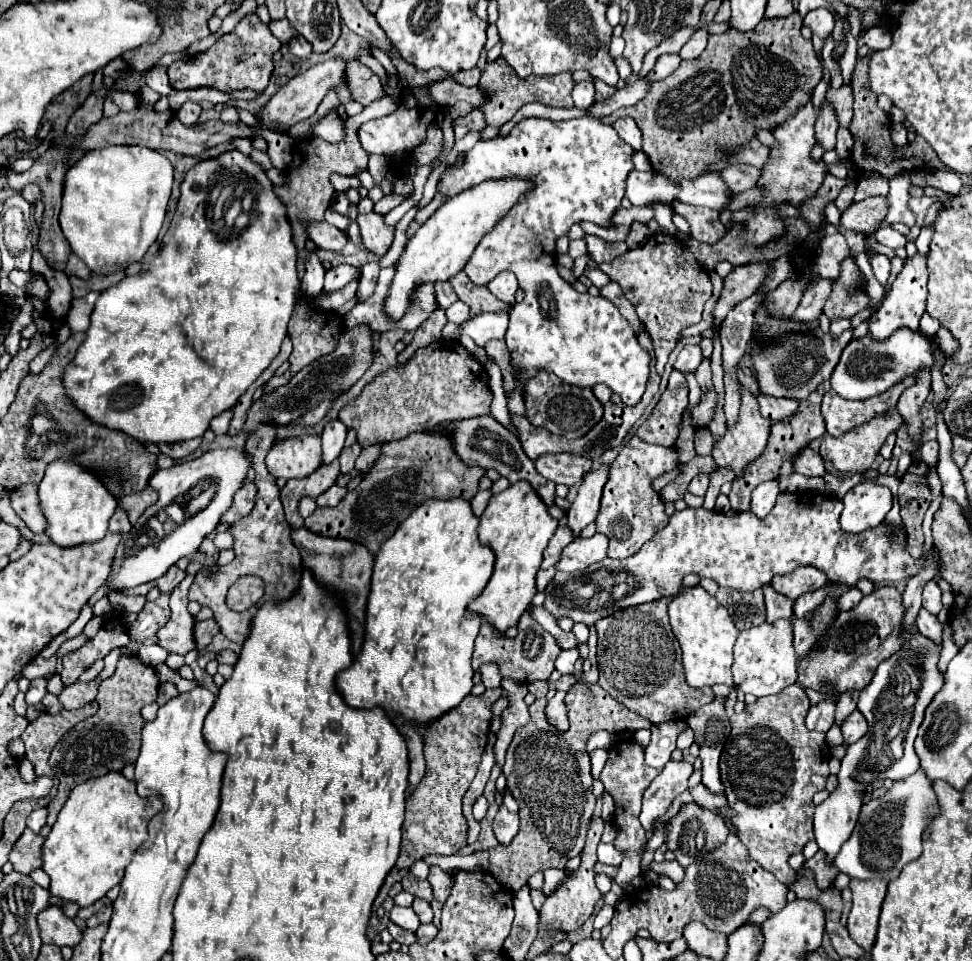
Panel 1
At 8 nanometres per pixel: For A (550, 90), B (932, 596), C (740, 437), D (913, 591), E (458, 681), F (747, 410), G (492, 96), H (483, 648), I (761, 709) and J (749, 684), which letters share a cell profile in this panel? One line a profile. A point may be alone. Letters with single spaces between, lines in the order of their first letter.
A G
B
C F
D
E
H
I
J

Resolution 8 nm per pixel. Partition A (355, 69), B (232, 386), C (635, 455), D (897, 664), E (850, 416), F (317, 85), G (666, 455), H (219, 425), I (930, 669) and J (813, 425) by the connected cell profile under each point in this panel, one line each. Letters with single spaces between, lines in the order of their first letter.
A
B
C G
D I
E
F
H
J

